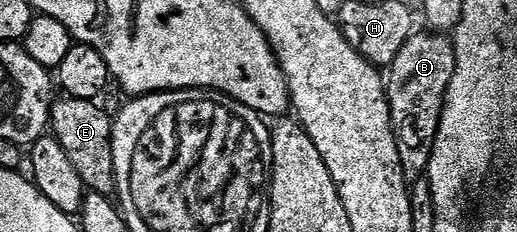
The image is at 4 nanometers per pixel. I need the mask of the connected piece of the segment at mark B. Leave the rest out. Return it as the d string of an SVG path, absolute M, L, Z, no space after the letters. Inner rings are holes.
M416 32L409 40L405 40L405 48L397 52L397 60L393 60L385 74L397 156L401 156L401 172L409 184L424 181L433 148L437 144L443 106L447 102L449 84L455 71L454 41L443 32L426 33Z

